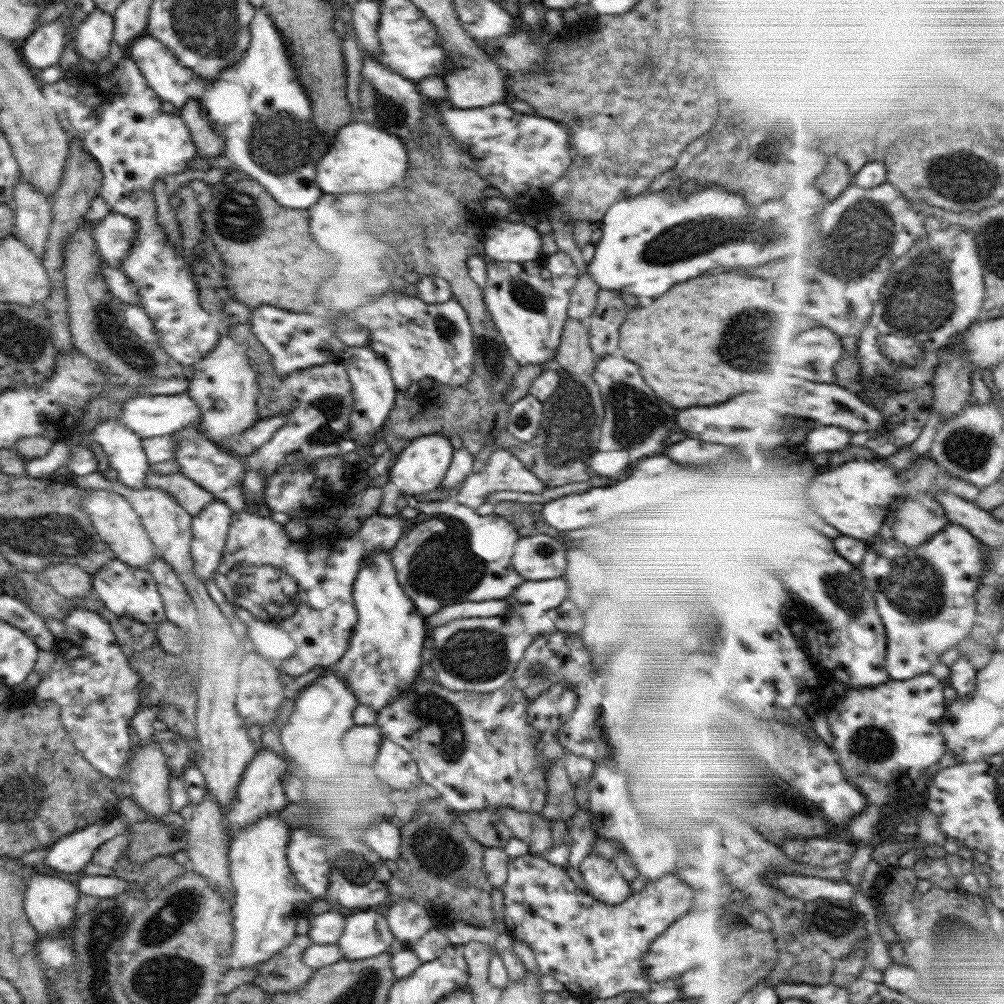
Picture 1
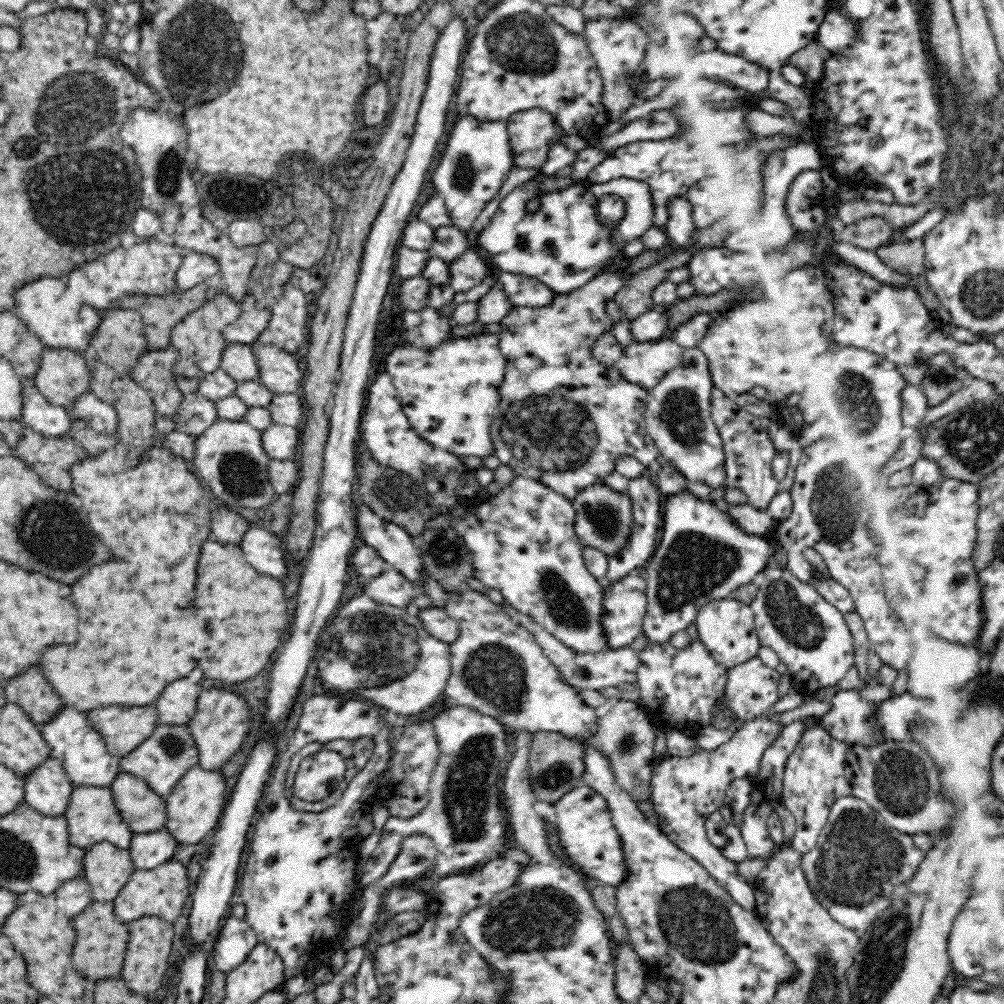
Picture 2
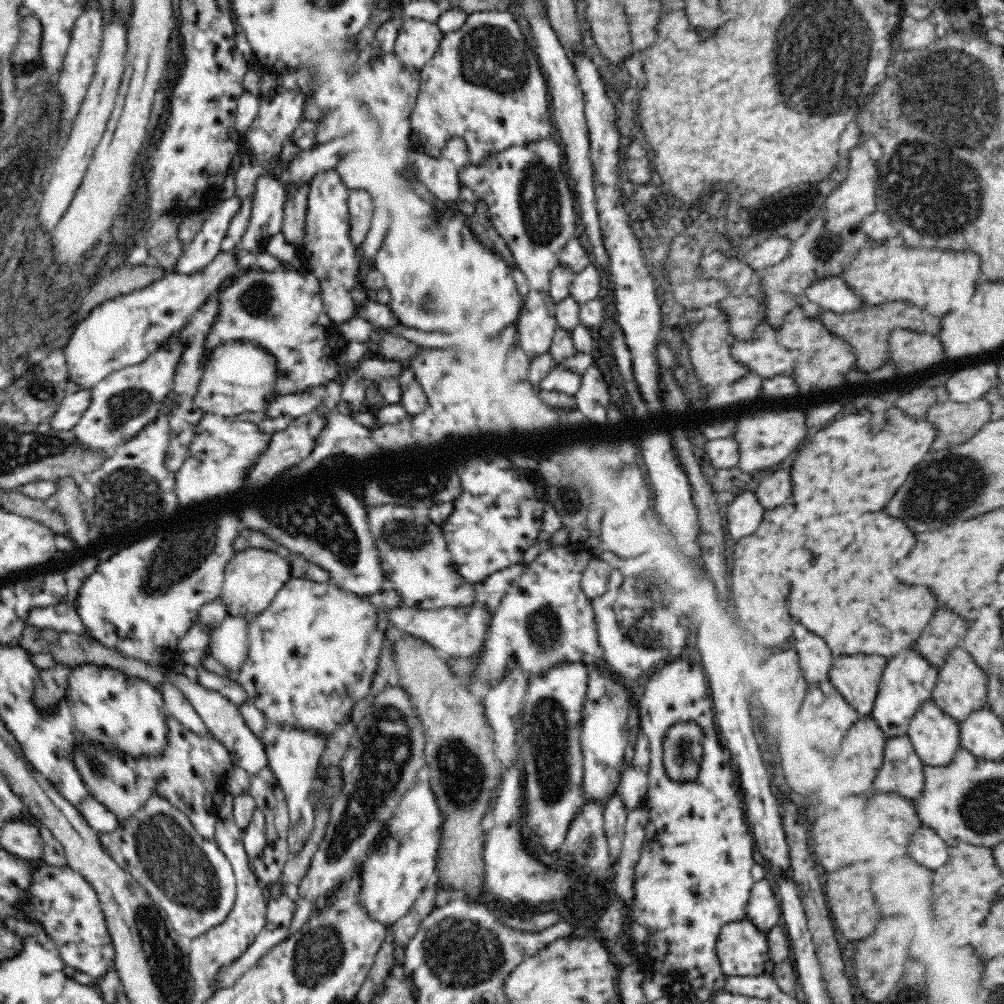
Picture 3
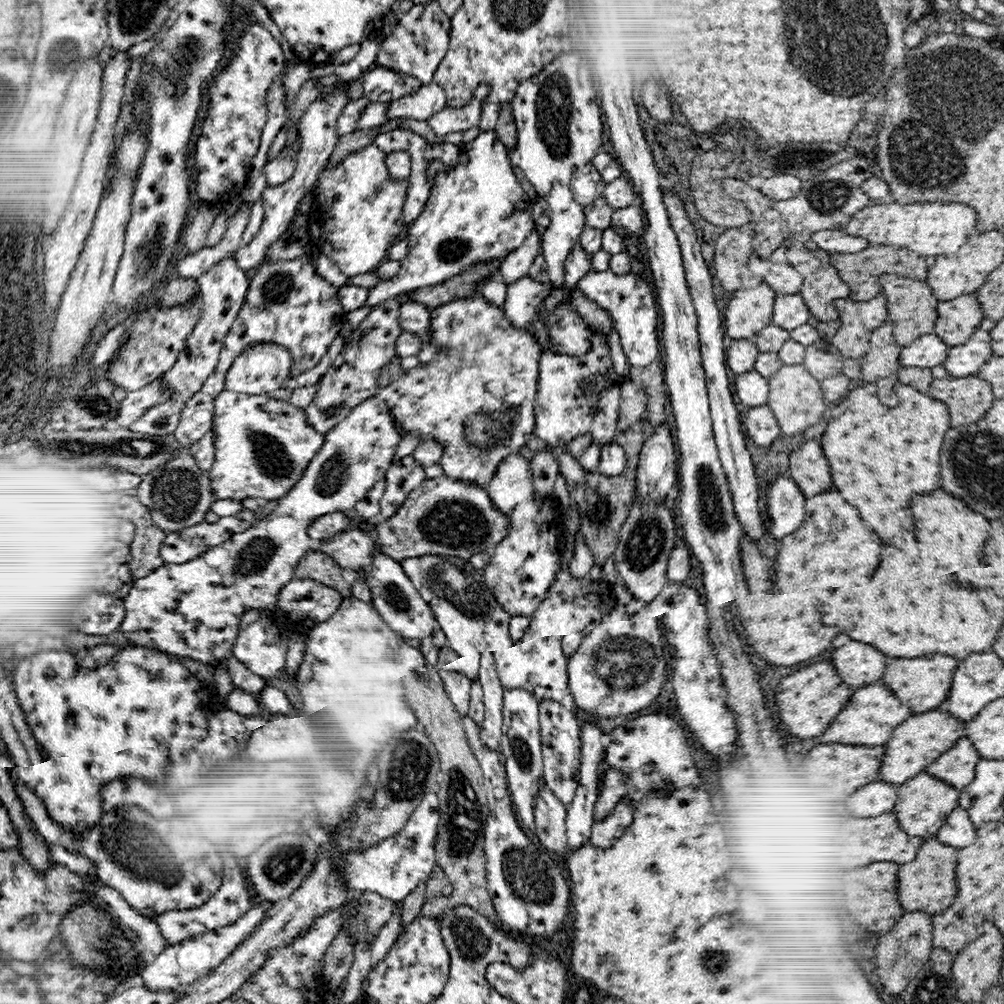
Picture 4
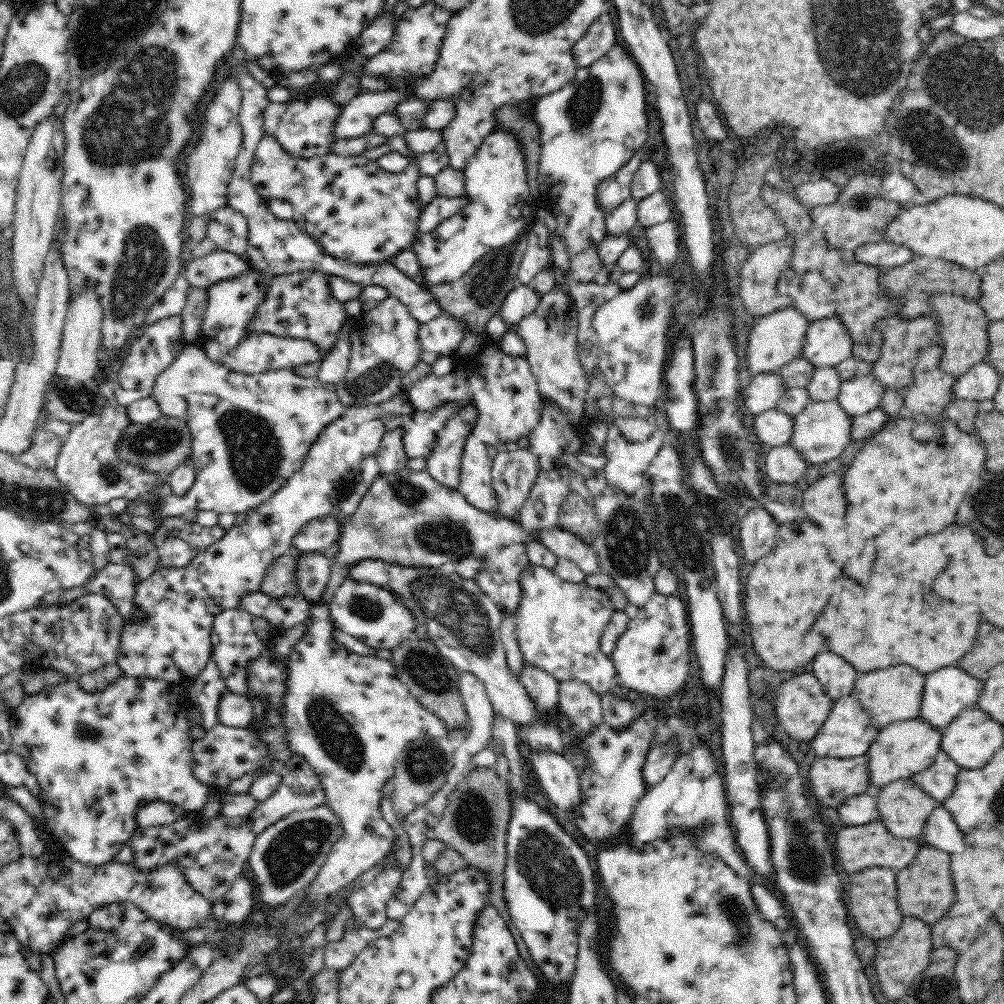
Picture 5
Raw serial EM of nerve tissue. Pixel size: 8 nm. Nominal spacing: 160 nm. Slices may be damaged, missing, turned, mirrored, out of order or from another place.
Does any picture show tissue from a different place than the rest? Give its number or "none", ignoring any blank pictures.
1

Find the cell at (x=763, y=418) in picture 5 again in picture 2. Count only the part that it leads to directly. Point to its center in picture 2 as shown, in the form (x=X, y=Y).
(x=282, y=443)

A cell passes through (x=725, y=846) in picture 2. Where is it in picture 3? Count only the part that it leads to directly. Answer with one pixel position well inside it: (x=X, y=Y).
(x=292, y=759)

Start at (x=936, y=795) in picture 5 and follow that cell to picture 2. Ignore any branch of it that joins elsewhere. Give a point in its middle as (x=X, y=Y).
(x=92, y=819)

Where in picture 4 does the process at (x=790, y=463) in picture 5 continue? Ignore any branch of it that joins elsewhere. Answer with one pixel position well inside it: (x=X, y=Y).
(x=760, y=426)

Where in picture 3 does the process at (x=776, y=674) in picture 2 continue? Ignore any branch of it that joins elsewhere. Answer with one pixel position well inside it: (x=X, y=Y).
(x=228, y=643)

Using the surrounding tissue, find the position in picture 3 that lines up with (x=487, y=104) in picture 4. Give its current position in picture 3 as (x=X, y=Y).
(x=465, y=163)

